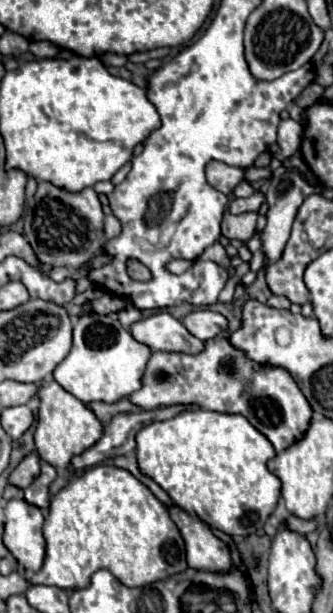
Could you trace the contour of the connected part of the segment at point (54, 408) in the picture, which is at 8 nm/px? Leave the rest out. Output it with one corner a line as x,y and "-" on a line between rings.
51,382
49,386
41,388
39,398
41,404
39,422
35,430
35,450
43,462
55,468
69,468
75,456
97,444
97,440
103,436
103,426
81,400
65,392
57,382

